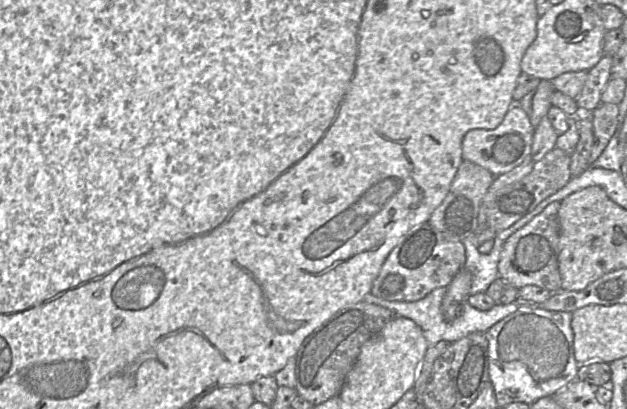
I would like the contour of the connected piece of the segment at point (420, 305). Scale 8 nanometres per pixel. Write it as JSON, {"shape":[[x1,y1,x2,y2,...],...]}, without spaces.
{"shape":[[439,287,418,301,395,302,383,300,369,293,364,297,363,302,380,305,394,312,396,317,404,317,414,321,421,328,428,346,433,346,439,341,446,341,450,344,475,332,485,333,498,321,502,320,511,313,514,313,520,307,520,302,516,301,508,305,495,305,487,311,479,311,465,302,462,306,460,314,452,321,446,321,441,310,441,304,445,294,446,287]]}

